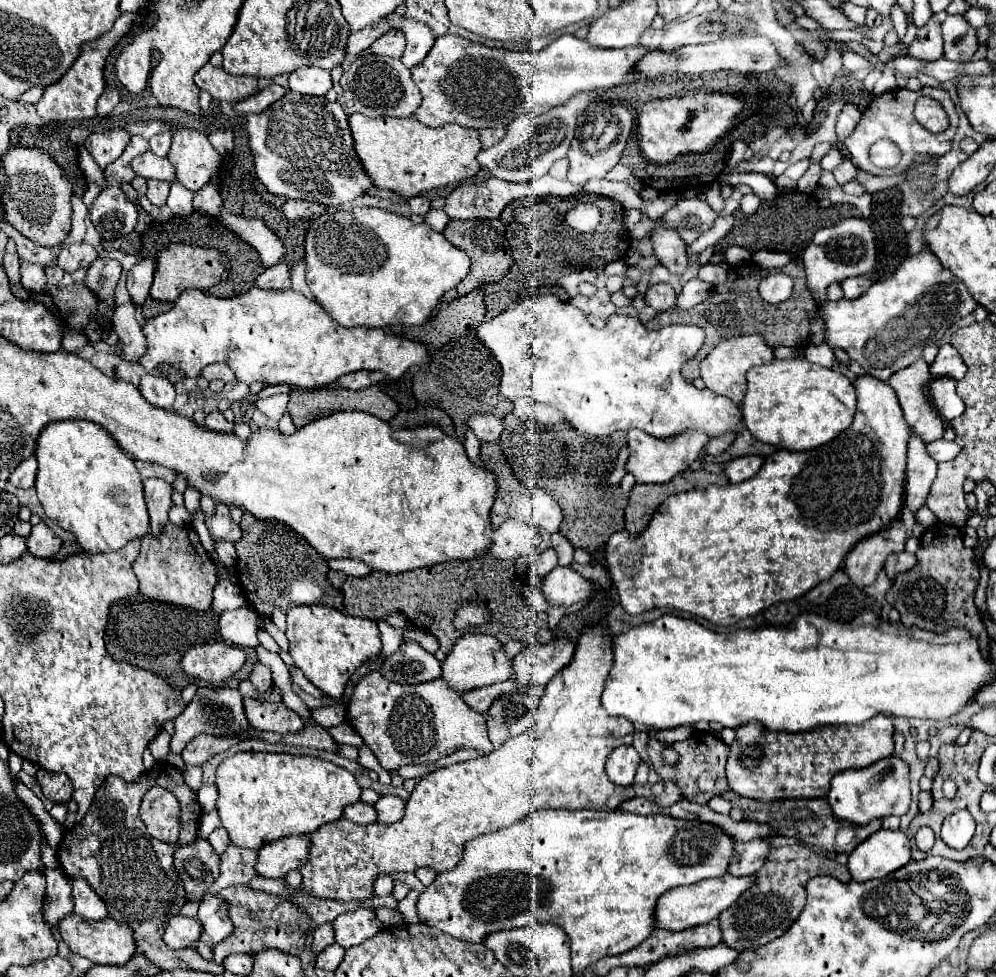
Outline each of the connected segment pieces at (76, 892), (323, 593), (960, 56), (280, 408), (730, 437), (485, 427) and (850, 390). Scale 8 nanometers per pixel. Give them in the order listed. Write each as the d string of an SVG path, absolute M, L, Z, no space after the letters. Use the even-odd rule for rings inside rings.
M84 880L72 882L72 900L74 900L74 914L78 914L84 920L104 920L108 916L104 902L96 896L94 890Z
M244 512L240 520L244 538L236 542L238 578L246 600L262 616L270 616L274 608L288 612L296 604L324 604L342 610L342 592L328 582L326 560L292 528L278 520L258 520Z
M962 14L948 16L942 22L942 34L944 34L944 54L952 62L968 62L980 46L976 28L972 28Z
M276 394L276 396L270 396L270 398L258 400L256 408L262 410L268 418L278 420L286 412L286 404L288 404L288 394Z
M732 432L732 434L724 434L724 436L720 436L720 438L710 440L710 442L706 444L706 448L704 448L704 454L708 454L708 456L720 456L720 454L734 442L734 438L736 438L736 434Z
M474 414L468 420L468 428L480 438L480 442L498 442L504 432L504 418L496 414Z
M804 358L772 360L768 364L754 366L752 370L748 370L746 380L748 380L748 390L742 402L744 424L756 440L778 448L796 450L796 452L818 448L820 444L826 444L832 438L836 438L840 432L844 432L850 426L852 416L856 412L856 390L850 384L850 380L836 370L812 366Z

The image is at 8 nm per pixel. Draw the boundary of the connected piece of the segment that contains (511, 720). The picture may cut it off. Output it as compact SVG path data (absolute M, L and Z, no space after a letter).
M506 694L492 702L490 710L486 712L486 722L492 746L500 748L506 738L518 736L532 728L534 712L524 706L524 694Z

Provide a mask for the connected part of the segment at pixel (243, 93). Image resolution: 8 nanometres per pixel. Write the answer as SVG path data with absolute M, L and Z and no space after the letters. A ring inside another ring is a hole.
M212 64L202 66L196 72L194 82L200 90L206 90L212 98L228 102L234 102L238 98L248 98L250 94L256 92L258 86L258 80L254 76L234 76L228 74L224 68L216 68Z

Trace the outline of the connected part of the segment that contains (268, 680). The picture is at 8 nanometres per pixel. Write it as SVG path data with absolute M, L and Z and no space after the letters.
M256 664L252 674L250 674L250 682L258 688L260 694L270 690L272 688L272 672L270 672L270 668L264 666L264 664Z

